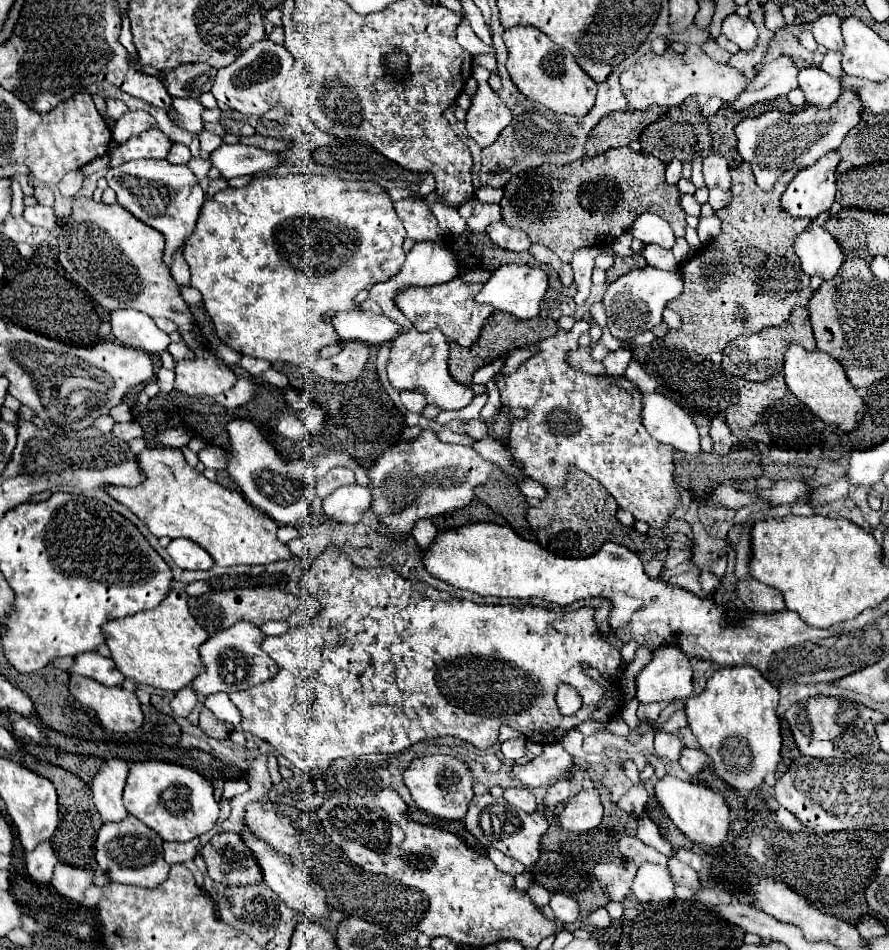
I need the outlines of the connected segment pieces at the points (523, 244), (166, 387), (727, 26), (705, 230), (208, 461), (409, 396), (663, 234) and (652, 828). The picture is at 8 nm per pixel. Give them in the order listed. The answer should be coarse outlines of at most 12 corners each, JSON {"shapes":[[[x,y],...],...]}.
{"shapes":[[[504,222],[488,226],[494,244],[512,252],[524,252],[532,244],[524,230]],[[156,370],[156,382],[164,394],[174,390],[174,372]],[[736,12],[726,16],[722,32],[752,50],[758,30],[750,18]],[[716,216],[700,218],[698,236],[706,244],[720,234]],[[218,446],[198,452],[200,462],[224,470],[224,454]],[[412,390],[402,392],[402,402],[410,412],[422,412],[426,398]],[[640,214],[628,230],[642,244],[674,246],[670,224],[658,214]],[[646,814],[638,818],[636,836],[644,844],[672,854],[670,842]]]}

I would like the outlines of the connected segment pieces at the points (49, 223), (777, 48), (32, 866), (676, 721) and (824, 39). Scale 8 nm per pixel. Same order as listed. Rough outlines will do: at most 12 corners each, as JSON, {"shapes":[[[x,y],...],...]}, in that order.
{"shapes":[[[28,206],[26,222],[52,230],[56,214],[46,206]],[[780,30],[769,42],[762,65],[778,56],[812,64],[808,52],[792,34]],[[50,842],[26,854],[28,874],[48,884],[58,858]],[[684,708],[676,710],[660,726],[664,732],[676,732],[688,726]],[[824,14],[812,24],[814,40],[826,50],[844,46],[840,18]]]}

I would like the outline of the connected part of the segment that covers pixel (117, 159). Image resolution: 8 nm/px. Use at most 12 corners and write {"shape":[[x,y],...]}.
{"shape":[[158,128],[112,150],[110,166],[166,158],[174,142]]}

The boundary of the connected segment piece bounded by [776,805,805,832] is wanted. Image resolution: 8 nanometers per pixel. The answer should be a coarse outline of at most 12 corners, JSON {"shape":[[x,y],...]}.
{"shape":[[777,805],[776,816],[784,830],[800,832],[804,826],[784,807]]}

